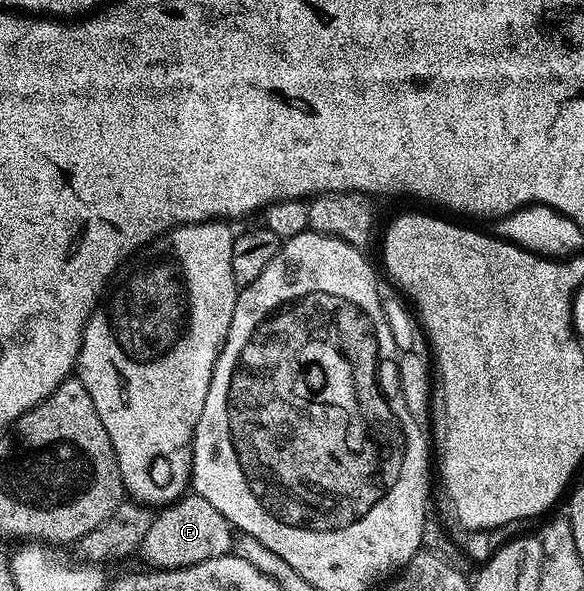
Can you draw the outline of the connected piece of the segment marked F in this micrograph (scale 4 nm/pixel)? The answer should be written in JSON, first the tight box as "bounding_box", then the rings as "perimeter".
{"bounding_box":[139,492,235,569],"perimeter":[[[190,492],[176,501],[164,506],[154,516],[147,535],[143,538],[139,557],[146,561],[146,566],[155,569],[178,569],[203,563],[203,559],[219,559],[235,549],[235,530],[228,519],[219,515],[213,504],[207,503],[198,493]]]}

